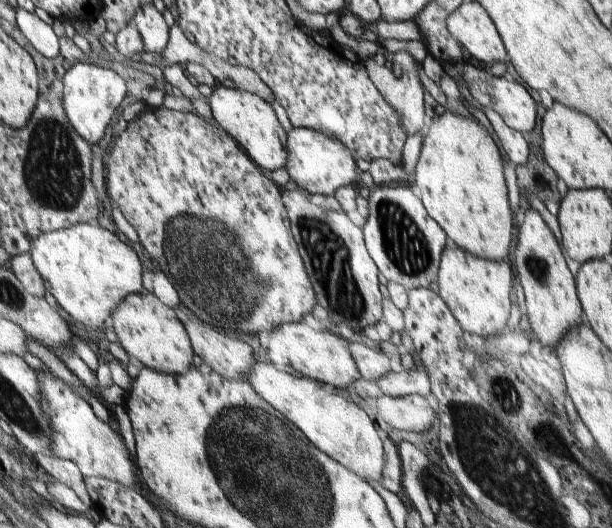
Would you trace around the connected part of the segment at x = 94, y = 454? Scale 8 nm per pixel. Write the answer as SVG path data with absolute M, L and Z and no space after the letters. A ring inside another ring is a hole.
M43 367L43 371L37 369L37 383L41 385L41 411L45 413L51 429L51 445L49 455L57 459L69 459L77 465L83 477L101 477L117 481L123 487L133 489L137 485L135 479L135 467L129 459L129 453L125 449L125 443L115 429L115 425L101 423L91 407L69 389L69 381L59 379L55 373Z

